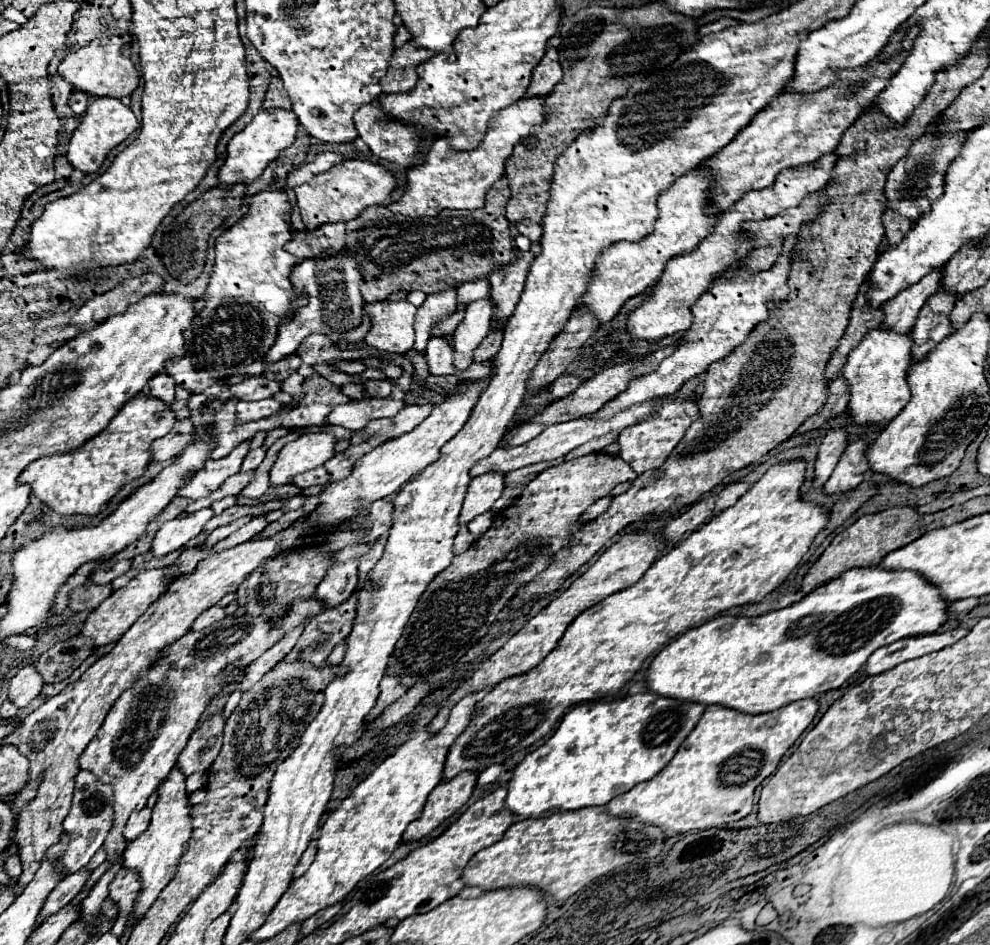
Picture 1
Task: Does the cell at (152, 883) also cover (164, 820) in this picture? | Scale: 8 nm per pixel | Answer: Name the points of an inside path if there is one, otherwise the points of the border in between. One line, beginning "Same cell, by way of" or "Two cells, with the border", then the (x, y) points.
Same cell, by way of (157, 874)

